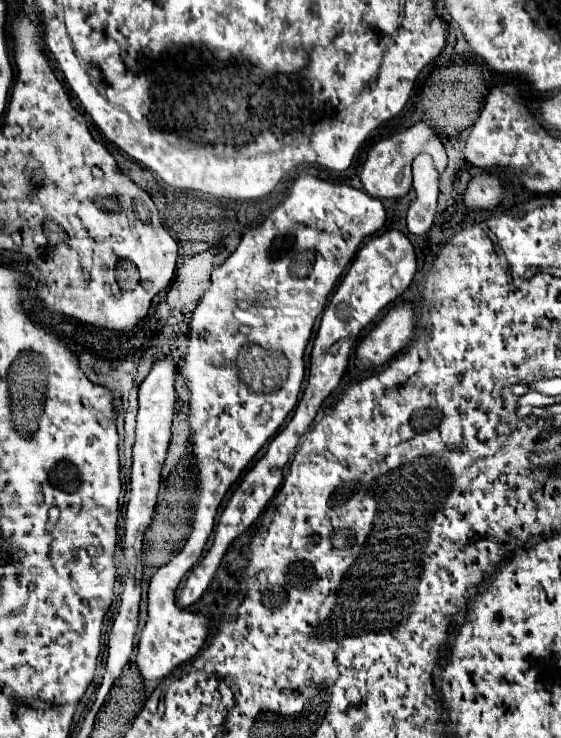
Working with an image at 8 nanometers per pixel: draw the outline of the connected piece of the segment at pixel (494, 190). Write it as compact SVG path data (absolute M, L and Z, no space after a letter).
M477 175L471 179L463 201L471 209L493 209L501 203L501 185L493 175Z

